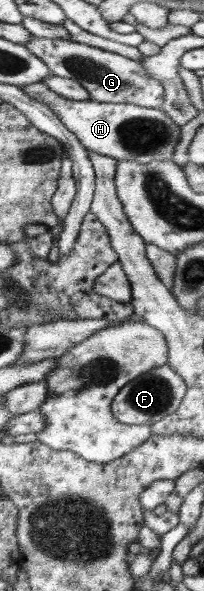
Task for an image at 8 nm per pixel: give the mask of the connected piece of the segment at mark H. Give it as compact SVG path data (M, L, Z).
M42 82L23 85L20 88L34 100L49 106L63 125L77 135L86 150L97 152L115 161L136 161L140 166L165 160L174 163L176 147L179 145L181 127L163 110L144 108L126 103L97 103L93 100L66 100L50 92Z

